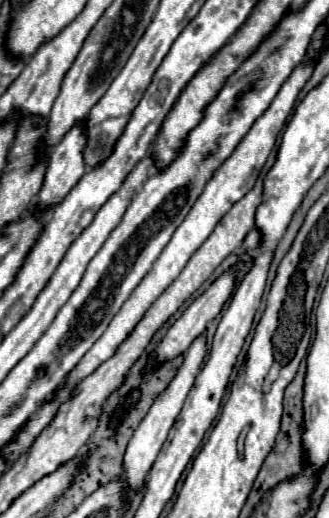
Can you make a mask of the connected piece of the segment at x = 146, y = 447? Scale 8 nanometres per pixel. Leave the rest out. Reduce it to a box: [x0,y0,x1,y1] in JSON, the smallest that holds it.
[121,335,207,499]

